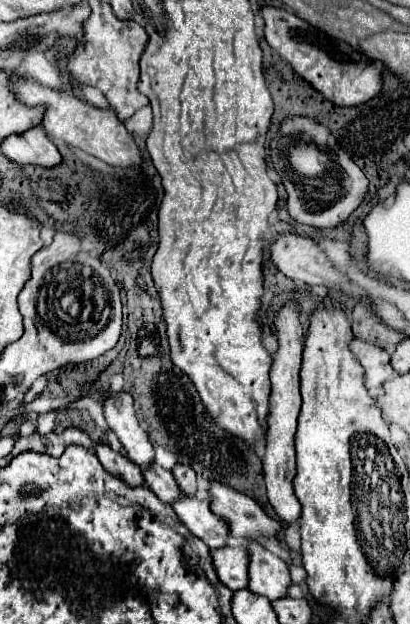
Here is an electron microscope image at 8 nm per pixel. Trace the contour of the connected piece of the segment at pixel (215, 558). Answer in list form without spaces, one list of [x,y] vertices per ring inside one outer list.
[[[224,546],[220,550],[212,550],[212,564],[216,566],[220,582],[232,592],[248,586],[248,552],[244,546]]]

